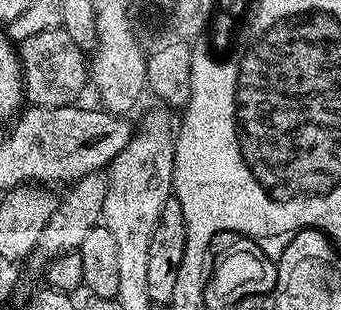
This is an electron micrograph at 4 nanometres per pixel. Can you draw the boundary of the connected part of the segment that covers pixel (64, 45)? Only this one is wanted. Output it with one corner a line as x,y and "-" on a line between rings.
64,28
40,34
20,43
21,85
26,103
35,106
71,106
87,90
87,54
67,36

